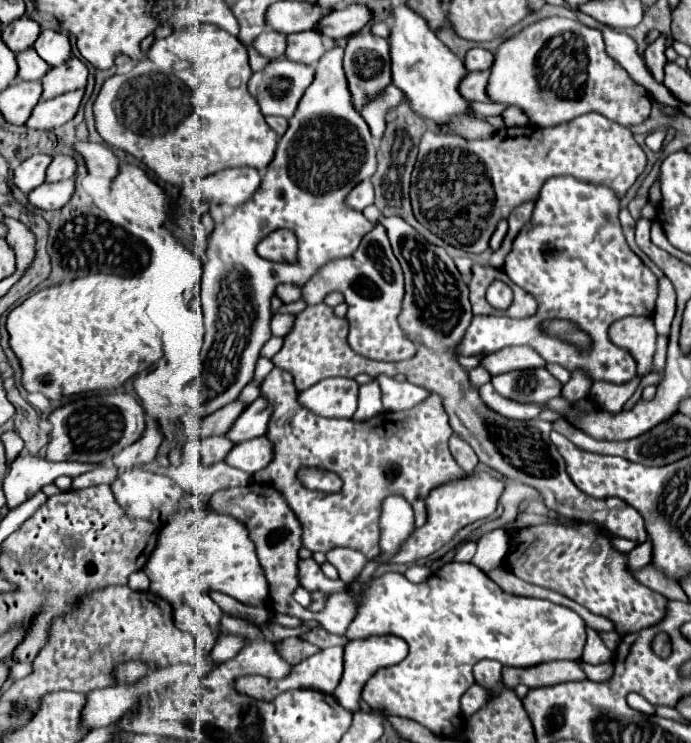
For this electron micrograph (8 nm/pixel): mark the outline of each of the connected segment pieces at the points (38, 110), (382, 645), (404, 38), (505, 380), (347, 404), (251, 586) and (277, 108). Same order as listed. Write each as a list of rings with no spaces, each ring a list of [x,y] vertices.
[[[74,90],[74,92],[68,92],[68,94],[62,94],[52,100],[36,104],[32,116],[26,122],[26,128],[54,130],[54,128],[66,124],[68,120],[74,118],[74,114],[80,106],[82,94],[84,94],[84,90]]]
[[[370,636],[366,640],[352,640],[344,646],[344,674],[340,684],[336,686],[334,698],[338,700],[338,704],[346,710],[350,710],[352,714],[360,712],[362,706],[362,688],[366,684],[366,680],[376,672],[376,668],[384,668],[384,666],[392,666],[396,662],[402,662],[408,654],[408,644],[398,638],[398,636]]]
[[[406,2],[392,6],[394,24],[390,28],[388,44],[392,58],[392,82],[406,94],[410,108],[436,124],[446,124],[452,116],[468,112],[468,102],[460,96],[458,84],[466,76],[462,60],[458,60],[428,28],[418,12],[408,8]]]
[[[546,368],[514,370],[514,372],[498,374],[498,376],[492,376],[492,386],[504,398],[522,400],[526,404],[544,404],[544,412],[540,412],[540,418],[548,422],[562,418],[558,412],[552,412],[546,408],[546,404],[552,398],[556,398],[562,390],[562,384]]]
[[[328,378],[300,392],[298,400],[316,416],[352,418],[358,408],[358,390],[352,378]]]
[[[188,498],[180,500],[176,514],[160,530],[158,546],[144,566],[144,572],[150,578],[150,592],[170,602],[182,598],[188,590],[220,590],[250,606],[264,606],[268,600],[268,580],[246,528],[236,518],[210,512],[206,506],[192,508]]]
[[[282,58],[282,60],[270,60],[270,64],[264,70],[252,74],[248,90],[252,94],[256,92],[256,100],[258,100],[258,106],[260,106],[264,116],[272,114],[272,116],[292,118],[304,90],[312,84],[312,80],[314,80],[314,68],[312,66],[300,64],[300,62],[290,62],[290,60]]]

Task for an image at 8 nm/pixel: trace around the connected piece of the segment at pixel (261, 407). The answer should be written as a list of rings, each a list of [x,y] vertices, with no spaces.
[[[258,398],[250,406],[244,408],[244,412],[236,418],[232,428],[224,436],[228,436],[228,440],[232,440],[234,444],[258,438],[258,436],[266,434],[270,414],[272,414],[270,402],[264,398]]]

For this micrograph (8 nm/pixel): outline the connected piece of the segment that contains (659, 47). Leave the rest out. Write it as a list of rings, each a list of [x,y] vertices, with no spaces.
[[[661,34],[656,40],[656,42],[652,42],[648,48],[646,48],[646,52],[644,52],[644,56],[646,56],[646,64],[648,64],[648,68],[652,70],[652,76],[654,76],[654,80],[656,82],[660,82],[662,84],[662,76],[664,76],[664,68],[666,64],[666,56],[665,56],[665,42],[666,35]]]

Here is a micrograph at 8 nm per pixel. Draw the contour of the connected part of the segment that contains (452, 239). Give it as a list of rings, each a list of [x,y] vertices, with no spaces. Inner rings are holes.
[[[584,114],[556,128],[500,128],[490,140],[464,140],[454,134],[436,134],[428,130],[422,136],[418,160],[412,172],[412,210],[420,224],[440,236],[444,242],[464,248],[464,252],[480,254],[488,248],[496,224],[510,212],[530,200],[536,200],[546,180],[554,176],[574,176],[576,180],[608,186],[622,198],[646,168],[646,154],[634,140],[632,132],[600,114]]]

